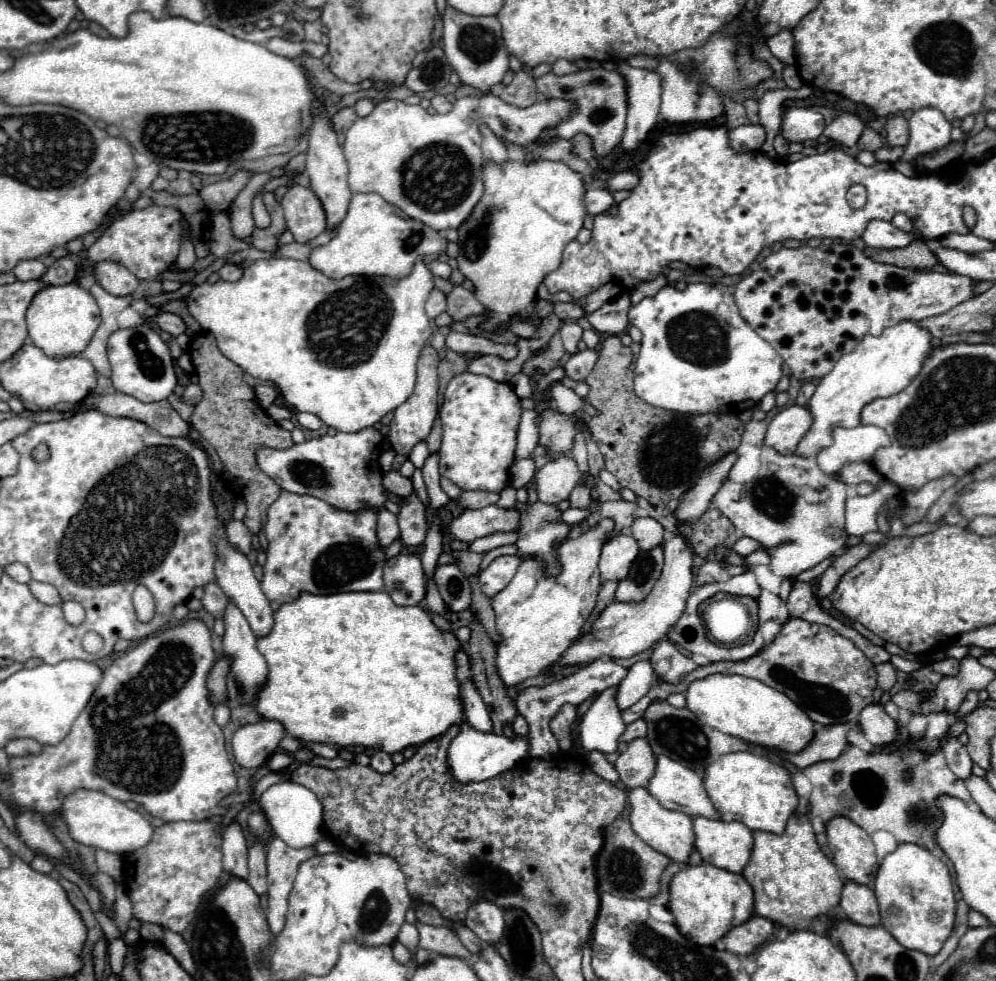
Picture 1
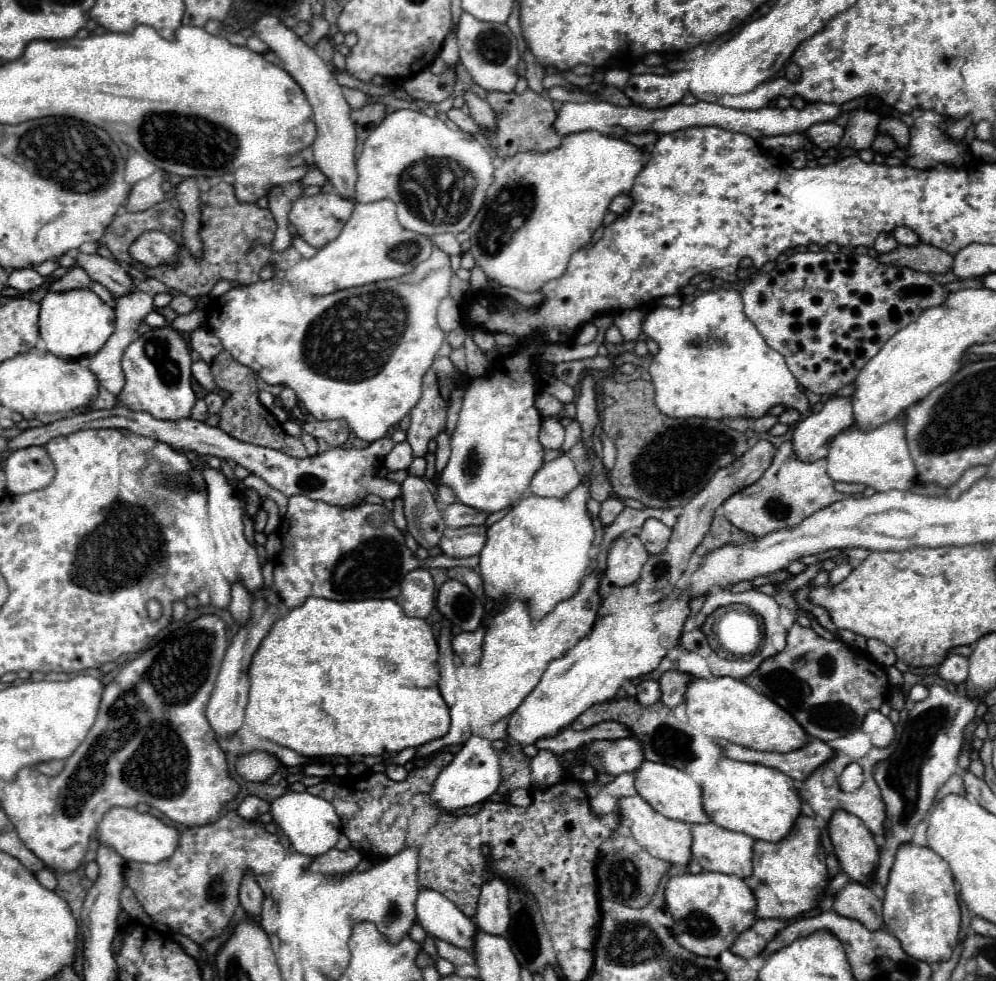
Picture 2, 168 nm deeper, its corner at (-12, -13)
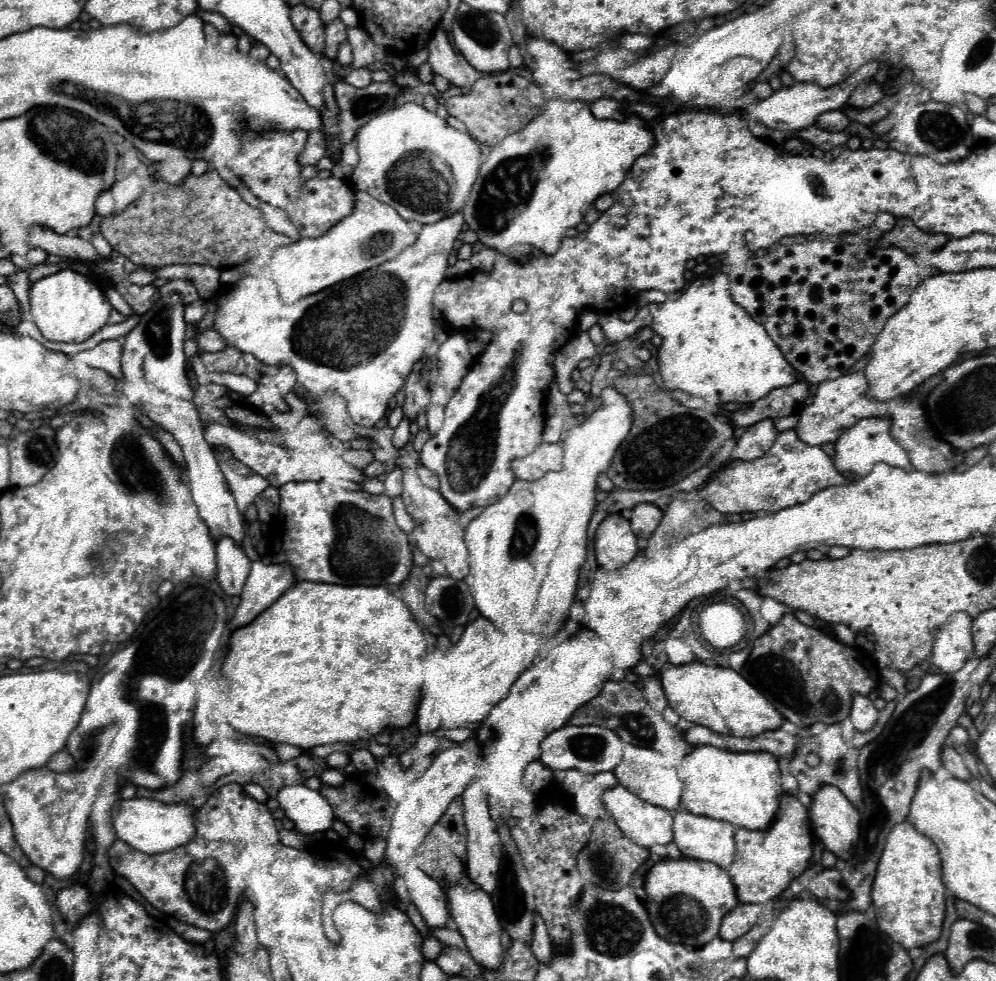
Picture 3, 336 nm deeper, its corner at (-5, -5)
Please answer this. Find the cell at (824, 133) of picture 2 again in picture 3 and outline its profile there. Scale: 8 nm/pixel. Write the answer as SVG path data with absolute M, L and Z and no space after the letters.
M828 111L820 115L816 127L828 129L828 131L844 131L850 125L850 119L842 111Z

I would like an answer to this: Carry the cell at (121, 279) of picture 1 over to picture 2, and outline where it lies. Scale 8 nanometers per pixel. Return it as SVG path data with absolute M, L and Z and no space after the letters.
M95 253L95 255L79 255L77 265L81 265L93 281L107 287L107 291L115 299L125 297L125 295L133 293L133 289L135 289L127 267L117 261L105 259Z

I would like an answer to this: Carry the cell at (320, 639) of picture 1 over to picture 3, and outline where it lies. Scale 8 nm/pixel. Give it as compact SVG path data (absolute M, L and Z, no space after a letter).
M298 581L292 585L278 601L274 601L266 611L262 611L252 623L238 627L230 633L226 655L222 657L220 665L220 687L228 699L226 703L226 719L228 723L242 735L264 737L274 743L288 743L302 749L310 749L316 745L330 745L330 743L354 743L354 741L368 741L370 737L378 735L386 727L408 727L416 717L416 707L420 699L422 675L424 675L424 655L426 655L426 641L424 633L414 621L412 613L404 605L398 595L394 595L384 585L332 585L332 583L314 583L314 581Z

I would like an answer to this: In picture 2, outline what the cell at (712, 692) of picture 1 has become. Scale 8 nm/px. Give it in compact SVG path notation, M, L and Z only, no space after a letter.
M715 677L713 681L693 679L685 693L689 723L713 739L723 739L755 751L789 753L809 743L809 735L799 727L791 713L753 687L733 677Z

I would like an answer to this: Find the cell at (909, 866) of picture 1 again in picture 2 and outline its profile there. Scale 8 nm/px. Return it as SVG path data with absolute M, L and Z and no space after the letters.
M905 843L899 847L893 869L889 873L889 881L885 887L883 897L883 919L885 919L885 931L891 931L899 941L907 955L919 961L937 963L947 961L953 953L953 947L959 943L959 927L961 927L961 911L955 891L955 881L951 875L949 865L929 847L915 847L911 843Z

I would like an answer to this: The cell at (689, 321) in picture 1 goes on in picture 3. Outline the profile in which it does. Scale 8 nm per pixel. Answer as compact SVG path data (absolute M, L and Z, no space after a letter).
M724 273L712 277L698 277L678 299L668 299L664 303L648 303L642 307L632 321L622 321L617 313L600 313L600 327L611 343L620 342L635 335L640 329L649 327L658 333L664 343L658 349L658 367L662 375L662 387L666 391L680 389L690 395L698 395L710 403L754 403L768 395L776 387L786 387L796 383L796 369L784 359L782 351L770 339L766 329L756 323L738 303L730 297L730 281Z

